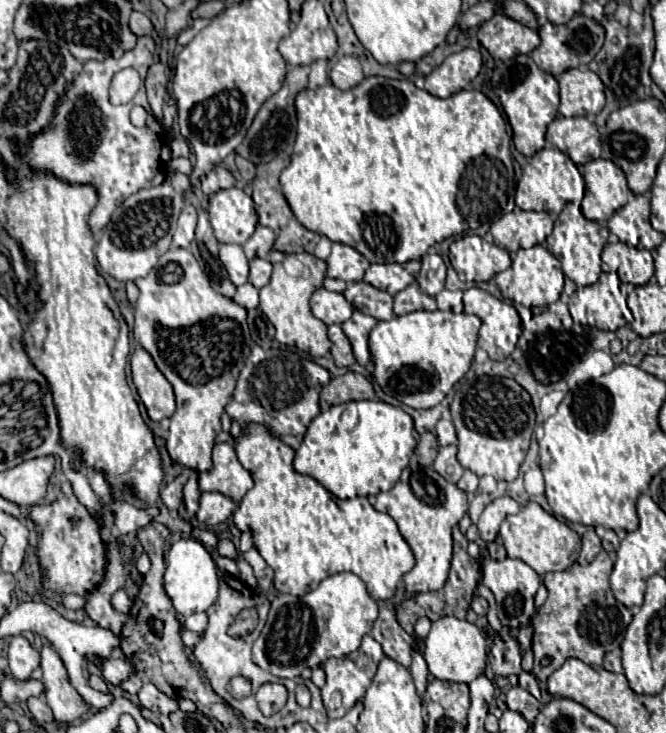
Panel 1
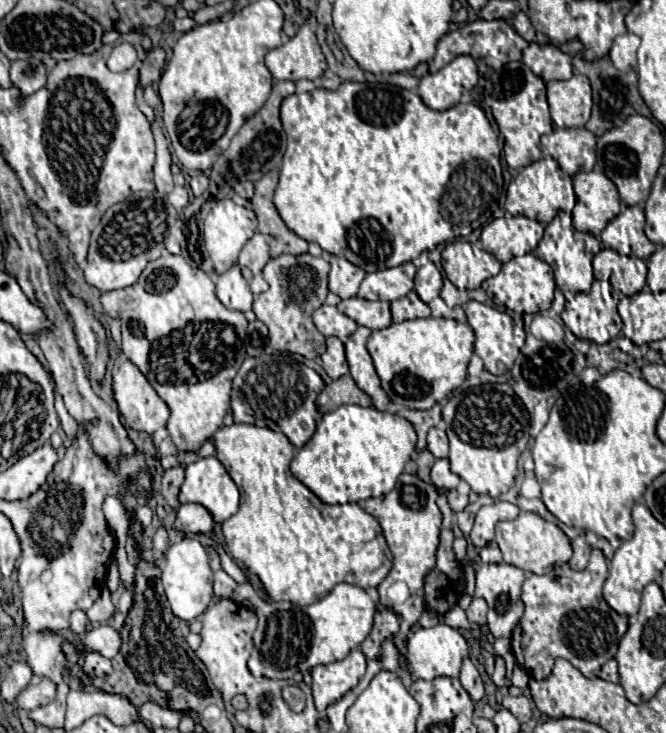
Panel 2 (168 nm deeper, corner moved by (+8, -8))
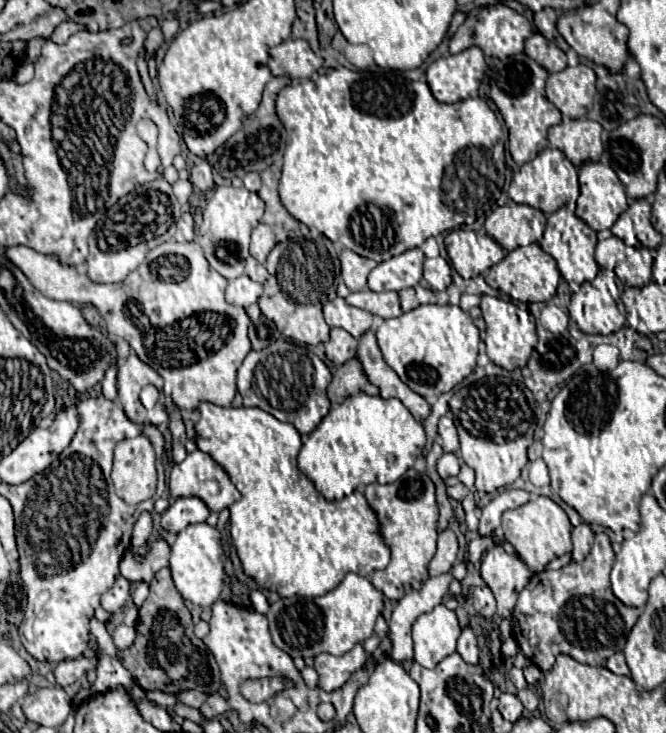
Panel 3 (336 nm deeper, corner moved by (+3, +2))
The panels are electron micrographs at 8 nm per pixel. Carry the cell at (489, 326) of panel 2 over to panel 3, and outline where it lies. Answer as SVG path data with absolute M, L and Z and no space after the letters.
M482 296L482 316L488 326L488 336L486 336L486 354L488 358L498 364L504 370L514 370L514 368L524 368L528 364L530 352L538 344L536 336L536 325L532 314L528 310L521 310L514 306L512 302L504 302L500 298L492 296Z

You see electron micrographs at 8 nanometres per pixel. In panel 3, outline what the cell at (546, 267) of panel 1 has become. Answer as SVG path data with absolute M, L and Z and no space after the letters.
M532 243L524 248L516 248L506 254L506 258L485 274L486 282L501 293L508 294L520 302L548 302L556 294L556 286L560 280L560 272L550 254L546 254L538 243Z

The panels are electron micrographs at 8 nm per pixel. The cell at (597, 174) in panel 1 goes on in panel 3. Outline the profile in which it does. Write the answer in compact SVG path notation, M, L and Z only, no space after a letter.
M588 162L578 172L580 172L580 196L577 199L576 215L596 232L612 228L618 216L628 208L624 186L618 180L616 172L600 162Z

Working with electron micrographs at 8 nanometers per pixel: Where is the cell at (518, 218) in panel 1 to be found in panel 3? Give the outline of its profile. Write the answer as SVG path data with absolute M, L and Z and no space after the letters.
M508 202L504 208L498 208L486 220L488 234L506 250L538 242L542 238L544 228L546 218L540 210L514 202Z

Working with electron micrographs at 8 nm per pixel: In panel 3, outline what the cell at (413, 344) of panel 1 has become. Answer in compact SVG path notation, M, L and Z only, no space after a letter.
M418 306L398 318L382 320L376 328L376 338L386 364L420 396L440 396L476 368L480 334L470 314L460 306Z

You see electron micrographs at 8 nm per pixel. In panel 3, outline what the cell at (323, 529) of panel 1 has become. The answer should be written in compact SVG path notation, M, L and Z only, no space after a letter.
M200 402L196 410L198 410L198 414L200 414L198 422L194 424L194 430L196 430L196 446L198 446L202 452L210 454L210 456L226 470L226 474L230 476L232 484L234 484L234 486L240 490L240 494L242 494L242 498L230 506L230 526L232 526L232 528L230 528L230 534L232 534L232 544L236 546L238 558L240 558L240 562L242 562L244 574L250 576L250 578L254 578L260 588L266 588L266 590L270 590L270 592L278 592L282 598L292 598L292 596L316 598L316 596L322 596L322 594L330 592L332 588L336 588L336 586L342 582L342 578L346 576L346 572L356 572L356 574L360 574L360 576L370 576L374 570L380 570L380 568L384 568L384 566L388 564L388 560L390 560L390 550L386 548L386 544L382 542L382 536L378 534L378 520L374 518L374 512L366 506L364 494L362 494L362 492L352 492L350 496L344 496L342 500L328 502L328 500L314 488L312 480L310 480L306 474L300 472L296 458L298 458L298 450L300 450L300 446L302 446L302 440L300 440L298 430L294 430L294 426L290 426L288 422L276 420L272 414L268 414L268 412L264 412L264 410L256 408L256 406L252 406L252 408L246 408L246 406L240 406L240 408L226 406L226 408L222 408L222 406L216 406L216 404L212 404L212 402Z

